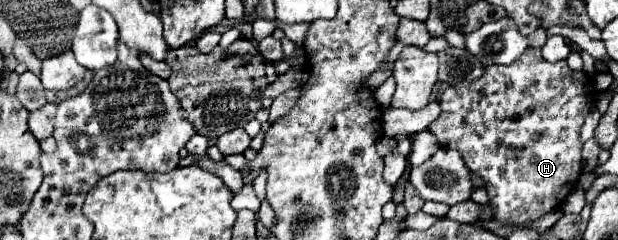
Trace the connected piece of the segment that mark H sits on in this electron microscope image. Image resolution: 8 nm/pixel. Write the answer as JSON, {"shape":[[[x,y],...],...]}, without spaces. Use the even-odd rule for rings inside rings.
{"shape":[[[527,48],[509,66],[487,66],[485,74],[477,82],[469,82],[469,86],[449,86],[439,104],[443,112],[431,122],[429,130],[441,146],[459,150],[469,170],[485,180],[495,220],[505,224],[535,222],[541,214],[559,208],[575,188],[583,168],[579,130],[593,106],[591,80],[585,72],[571,70],[565,60],[551,64],[541,56],[539,48]]]}

